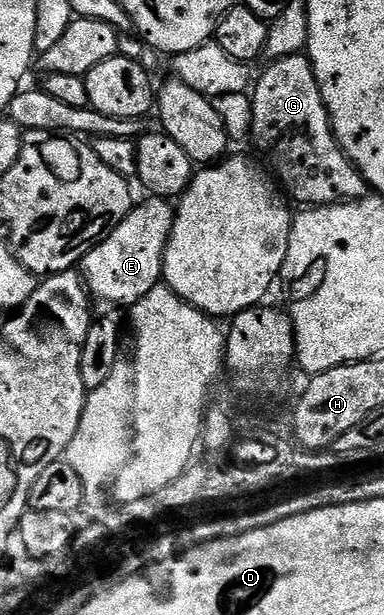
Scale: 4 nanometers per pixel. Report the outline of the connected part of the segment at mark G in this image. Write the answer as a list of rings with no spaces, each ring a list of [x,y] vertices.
[[[294,53],[291,57],[271,60],[269,64],[252,89],[254,102],[250,105],[250,133],[254,136],[255,147],[266,156],[267,163],[274,168],[273,176],[284,190],[285,196],[290,199],[295,197],[302,207],[337,205],[345,200],[356,201],[359,197],[367,196],[368,186],[362,172],[338,146],[309,56]]]

